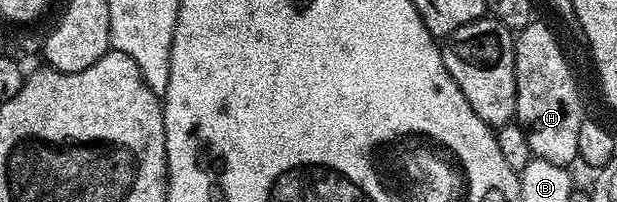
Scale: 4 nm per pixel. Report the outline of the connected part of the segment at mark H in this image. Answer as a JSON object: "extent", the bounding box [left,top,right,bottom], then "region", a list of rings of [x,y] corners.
{"extent":[515,22,583,166],"region":[[[534,22],[520,29],[515,36],[515,63],[517,66],[516,123],[524,128],[534,157],[547,162],[569,166],[577,160],[579,126],[583,119],[581,96],[573,81],[573,72],[545,24]]]}

